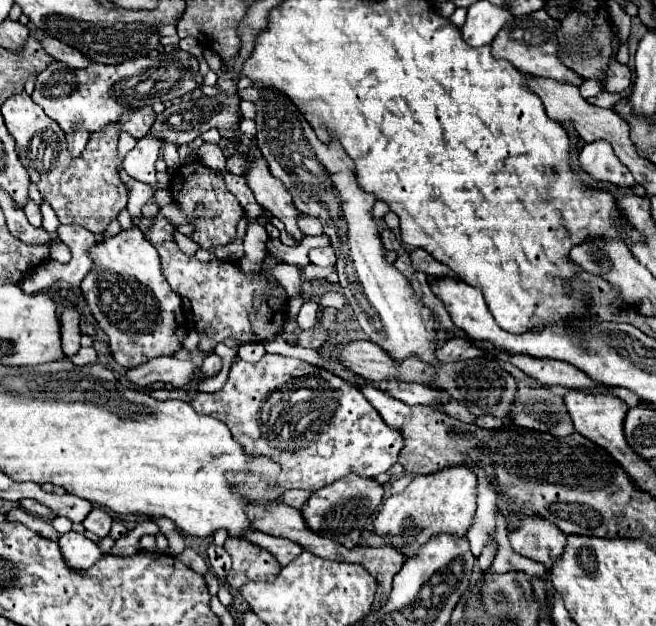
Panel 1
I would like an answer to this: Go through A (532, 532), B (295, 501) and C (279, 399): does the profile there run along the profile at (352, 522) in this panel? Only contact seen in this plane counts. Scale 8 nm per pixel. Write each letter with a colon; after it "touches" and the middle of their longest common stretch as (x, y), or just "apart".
A: apart
B: touches (306, 502)
C: touches (342, 478)

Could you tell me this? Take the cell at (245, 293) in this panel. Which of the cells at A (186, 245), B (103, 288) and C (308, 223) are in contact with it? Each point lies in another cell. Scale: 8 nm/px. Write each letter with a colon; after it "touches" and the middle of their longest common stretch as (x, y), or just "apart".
A: touches (178, 246)
B: touches (159, 260)
C: apart

